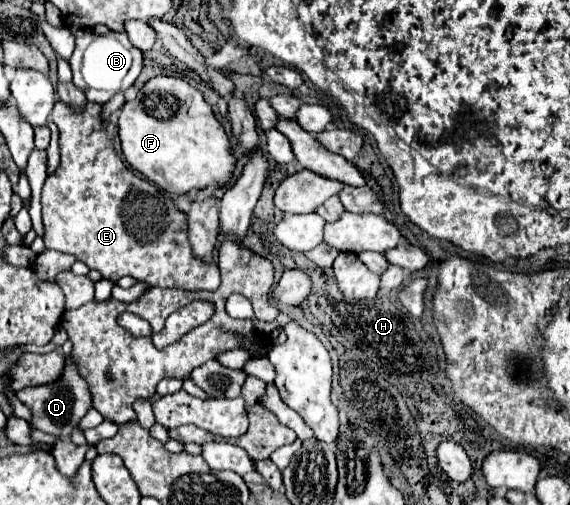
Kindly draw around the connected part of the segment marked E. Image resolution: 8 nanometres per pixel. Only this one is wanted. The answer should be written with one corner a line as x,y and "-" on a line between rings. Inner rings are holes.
57,102
51,112
51,120
61,132
61,164
57,172
45,180
41,196
45,248
75,256
89,268
99,270
101,276
109,278
111,282
117,282
123,276
133,276
135,280
149,282
159,288
181,288
189,292
217,290
221,284
219,268
215,264
205,266
193,258
185,234
185,214
175,208
169,194
161,192
149,180
139,178
123,164
123,160
115,154
113,144
105,136
105,124
99,120
99,114
101,106
89,102
79,114
71,112
63,102

